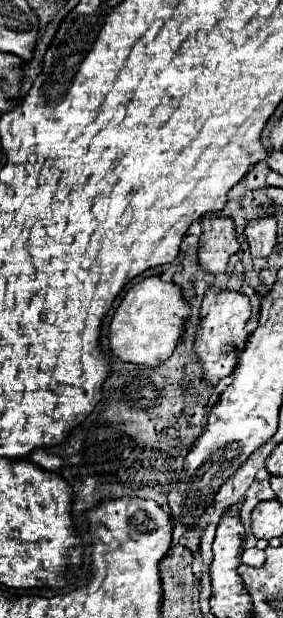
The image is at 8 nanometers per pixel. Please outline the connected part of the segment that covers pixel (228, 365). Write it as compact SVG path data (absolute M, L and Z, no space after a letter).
M215 287L207 289L201 305L201 331L197 341L197 355L201 363L207 363L209 385L217 385L223 377L233 373L233 367L237 365L237 355L241 353L241 347L245 347L245 339L249 339L251 335L245 329L249 317L251 317L251 305L243 293Z

